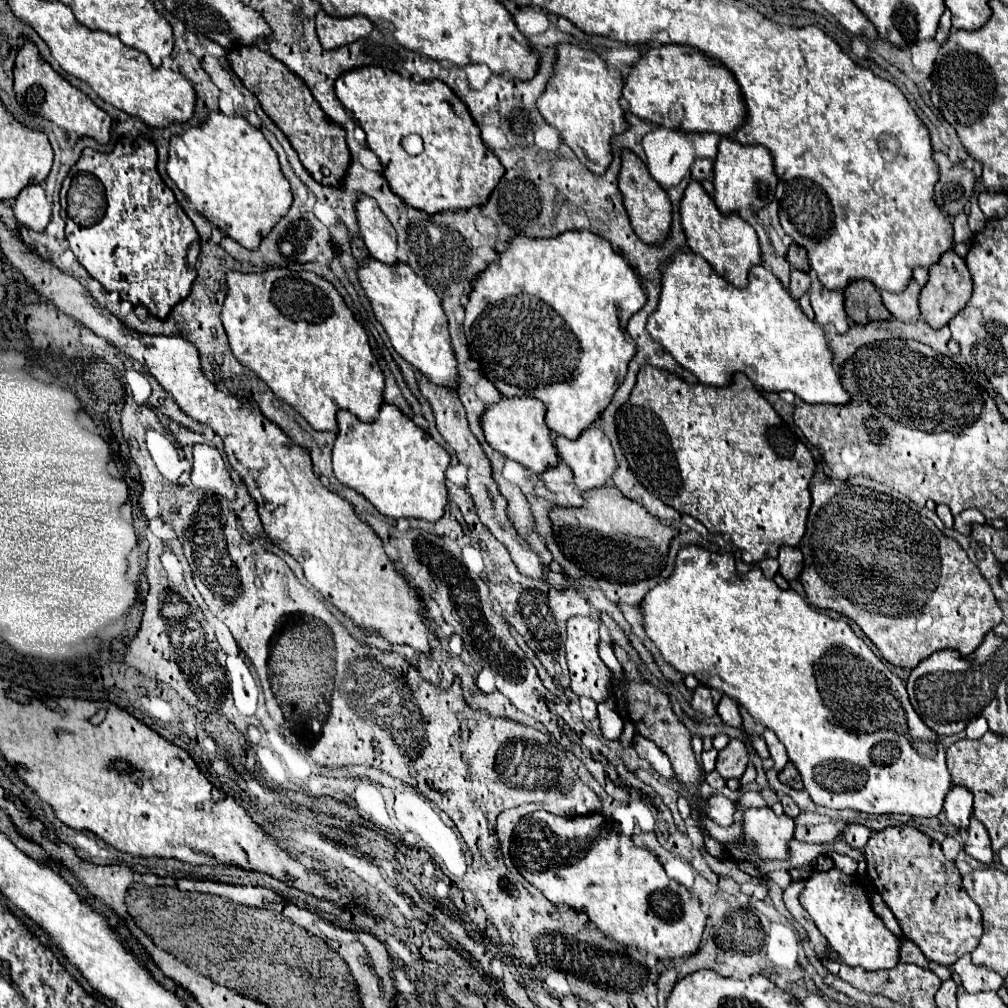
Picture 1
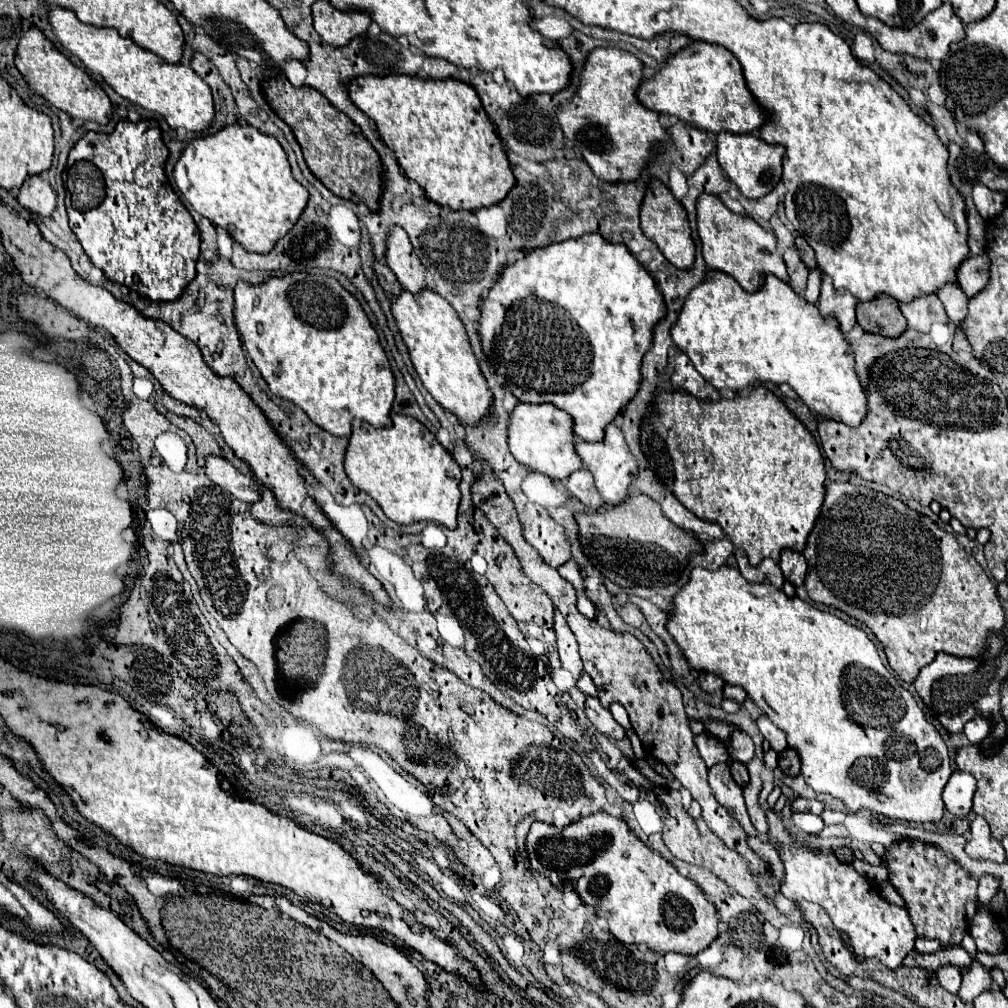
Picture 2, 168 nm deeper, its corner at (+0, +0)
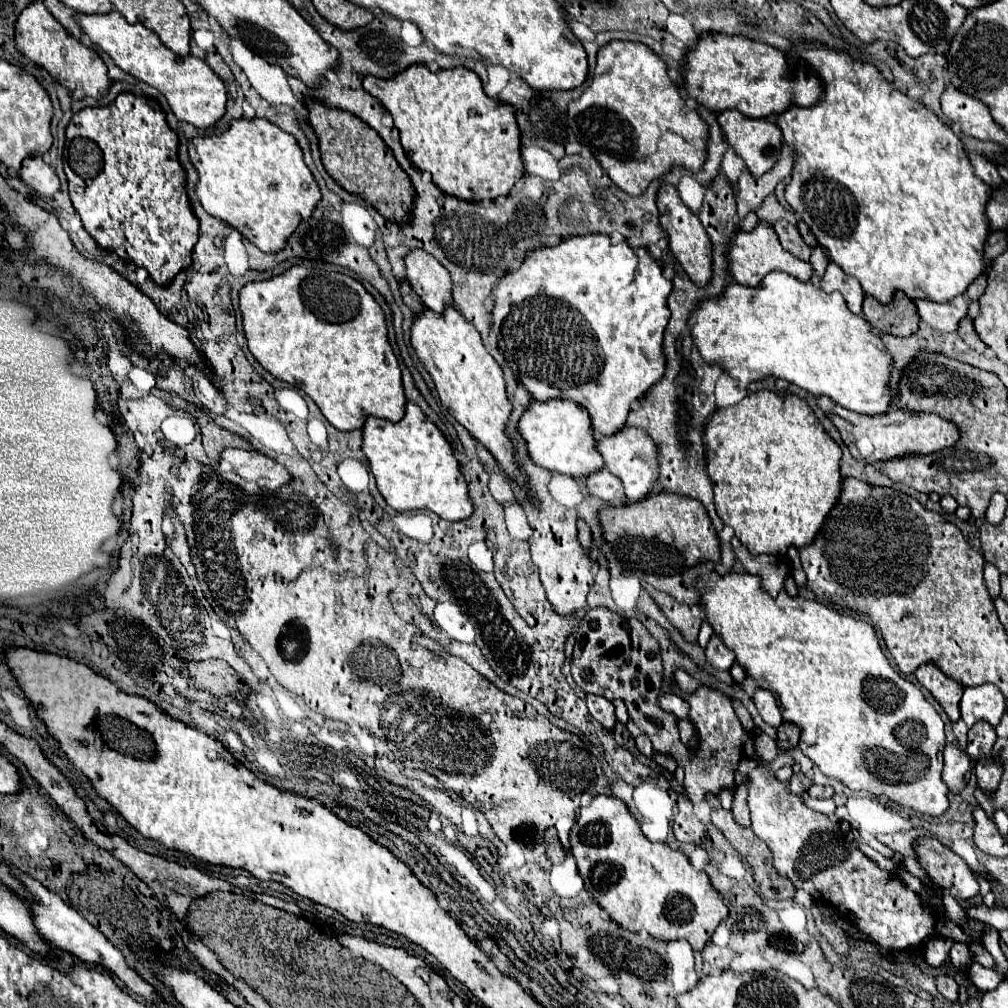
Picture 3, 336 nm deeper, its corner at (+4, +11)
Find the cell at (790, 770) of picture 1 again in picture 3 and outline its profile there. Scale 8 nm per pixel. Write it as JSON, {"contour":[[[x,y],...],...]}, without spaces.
{"contour":[[[784,721],[780,727],[778,727],[778,747],[782,749],[782,751],[788,751],[788,749],[792,749],[792,747],[796,747],[798,745],[798,735],[800,735],[800,731],[798,731],[798,727],[794,725],[794,723],[788,723],[788,721]]]}

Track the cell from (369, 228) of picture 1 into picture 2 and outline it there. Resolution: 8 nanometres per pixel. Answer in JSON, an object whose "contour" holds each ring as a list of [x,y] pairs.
{"contour":[[[392,226],[386,238],[386,262],[388,268],[396,274],[404,290],[420,292],[424,284],[424,266],[412,250],[412,244],[406,232],[400,226]]]}

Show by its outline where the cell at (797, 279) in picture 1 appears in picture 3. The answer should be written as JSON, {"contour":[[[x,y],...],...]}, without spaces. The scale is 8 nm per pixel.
{"contour":[[[776,221],[774,223],[774,231],[778,233],[778,239],[782,243],[782,247],[792,253],[794,257],[802,259],[802,261],[808,261],[810,259],[810,253],[812,249],[802,241],[800,233],[798,233],[798,227],[788,223],[788,221]]]}

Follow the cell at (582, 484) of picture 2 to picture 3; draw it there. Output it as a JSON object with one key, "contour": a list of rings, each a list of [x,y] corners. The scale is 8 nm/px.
{"contour":[[[600,469],[600,473],[592,473],[586,477],[586,485],[588,485],[588,491],[590,495],[602,499],[602,501],[608,501],[608,503],[622,503],[624,501],[624,487],[622,487],[622,481],[608,473],[608,469]]]}

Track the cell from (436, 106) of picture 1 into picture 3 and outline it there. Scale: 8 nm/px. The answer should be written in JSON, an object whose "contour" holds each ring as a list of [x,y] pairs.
{"contour":[[[412,65],[408,67],[404,73],[392,77],[392,79],[378,79],[378,77],[366,77],[364,79],[364,89],[380,99],[380,103],[384,103],[384,107],[388,109],[388,113],[394,117],[394,125],[396,129],[400,131],[400,137],[402,137],[402,147],[406,151],[406,155],[410,157],[410,161],[420,169],[420,171],[428,171],[434,179],[434,183],[448,195],[452,197],[458,197],[458,199],[464,199],[464,201],[492,201],[496,197],[506,197],[512,187],[516,185],[516,181],[524,175],[524,163],[522,163],[522,157],[520,157],[520,129],[516,125],[516,109],[512,105],[506,105],[506,103],[500,103],[500,101],[494,101],[490,99],[484,89],[482,89],[482,81],[480,77],[466,69],[466,67],[454,67],[454,69],[448,69],[448,71],[430,71],[428,67],[422,67],[422,65]]]}

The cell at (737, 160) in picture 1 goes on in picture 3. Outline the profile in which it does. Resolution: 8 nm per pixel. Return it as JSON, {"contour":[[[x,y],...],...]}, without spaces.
{"contour":[[[728,109],[728,111],[722,111],[718,115],[718,123],[720,123],[720,127],[726,135],[726,141],[744,159],[746,167],[750,169],[750,173],[754,177],[764,175],[778,161],[780,147],[782,147],[782,131],[778,129],[778,125],[774,121],[770,121],[770,119],[750,119],[736,109]]]}

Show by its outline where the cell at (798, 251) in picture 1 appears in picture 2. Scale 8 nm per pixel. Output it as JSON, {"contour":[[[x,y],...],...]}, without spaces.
{"contour":[[[796,238],[796,250],[800,252],[800,256],[802,256],[802,262],[810,268],[810,270],[814,270],[816,268],[816,258],[814,258],[814,252],[812,252],[812,248],[802,240],[802,238]]]}

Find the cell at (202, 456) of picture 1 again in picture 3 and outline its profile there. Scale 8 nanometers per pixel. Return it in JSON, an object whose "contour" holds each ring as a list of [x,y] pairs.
{"contour":[[[224,449],[222,459],[232,463],[232,469],[246,481],[256,481],[264,489],[278,489],[292,481],[290,471],[272,457],[256,449]]]}

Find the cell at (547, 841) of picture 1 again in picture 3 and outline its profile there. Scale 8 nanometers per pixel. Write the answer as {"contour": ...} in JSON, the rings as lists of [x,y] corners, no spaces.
{"contour":[[[596,795],[588,807],[580,809],[570,831],[570,851],[576,857],[578,871],[590,895],[620,927],[628,931],[638,933],[640,929],[646,929],[654,939],[662,941],[686,939],[694,951],[702,951],[720,921],[728,917],[728,907],[710,885],[708,875],[704,871],[696,871],[682,851],[644,837],[640,823],[630,815],[626,803],[616,797]]]}

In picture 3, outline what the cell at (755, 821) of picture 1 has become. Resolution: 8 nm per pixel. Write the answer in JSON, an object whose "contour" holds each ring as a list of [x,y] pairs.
{"contour":[[[804,795],[804,801],[806,801],[806,805],[808,805],[810,809],[820,811],[820,813],[826,813],[826,815],[832,815],[834,809],[836,809],[836,805],[834,805],[832,799],[814,799],[814,797]]]}

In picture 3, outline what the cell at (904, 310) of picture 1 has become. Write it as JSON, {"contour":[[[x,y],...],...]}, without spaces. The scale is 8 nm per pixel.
{"contour":[[[964,295],[954,297],[948,303],[934,303],[934,301],[916,301],[920,319],[924,323],[928,323],[932,329],[938,331],[956,331],[960,319],[966,317],[968,313],[968,301],[964,299]]]}

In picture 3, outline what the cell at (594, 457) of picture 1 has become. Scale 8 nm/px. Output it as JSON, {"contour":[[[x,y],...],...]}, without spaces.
{"contour":[[[624,427],[620,433],[614,433],[610,437],[604,437],[598,441],[598,451],[602,453],[606,467],[610,473],[620,477],[624,481],[624,493],[630,503],[642,501],[654,491],[654,485],[658,481],[658,465],[660,465],[660,453],[652,437],[638,427]]]}

